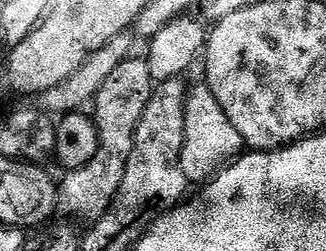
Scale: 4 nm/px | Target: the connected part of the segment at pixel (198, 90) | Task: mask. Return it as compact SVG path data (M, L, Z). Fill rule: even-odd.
M198 81L186 92L186 108L184 109L184 145L178 158L178 167L186 170L194 179L206 181L219 169L243 154L244 144L240 133L236 133L236 125L228 121L228 113L220 109L216 97L212 97L212 89L205 82Z

